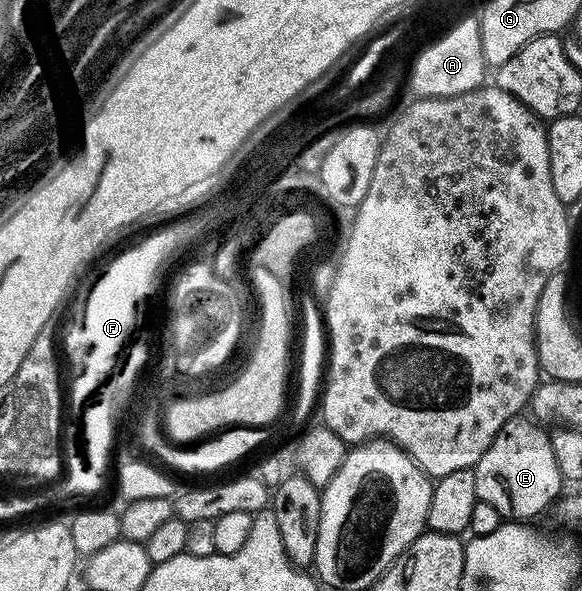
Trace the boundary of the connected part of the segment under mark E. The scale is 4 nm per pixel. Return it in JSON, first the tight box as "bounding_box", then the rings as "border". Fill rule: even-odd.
{"bounding_box":[474,419,565,522],"border":[[[522,419],[507,420],[493,438],[489,450],[481,454],[474,466],[477,498],[489,502],[507,522],[534,521],[534,516],[541,515],[551,503],[554,505],[560,499],[559,491],[565,487],[561,470],[557,470],[557,458],[553,458],[548,429],[534,419]]]}

